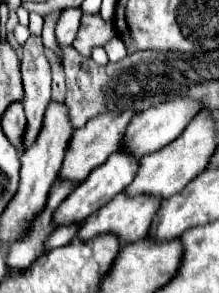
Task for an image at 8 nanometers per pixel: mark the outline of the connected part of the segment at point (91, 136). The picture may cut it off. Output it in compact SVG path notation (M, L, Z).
M122 111L122 113L104 113L104 115L98 115L94 119L90 119L82 129L76 129L70 143L68 143L68 149L66 149L66 155L64 155L64 161L62 161L62 167L58 171L58 179L66 179L70 183L76 183L76 181L84 181L86 175L102 165L112 153L116 153L120 149L120 143L122 143L122 133L126 131L126 125L130 123L132 119L132 111Z

